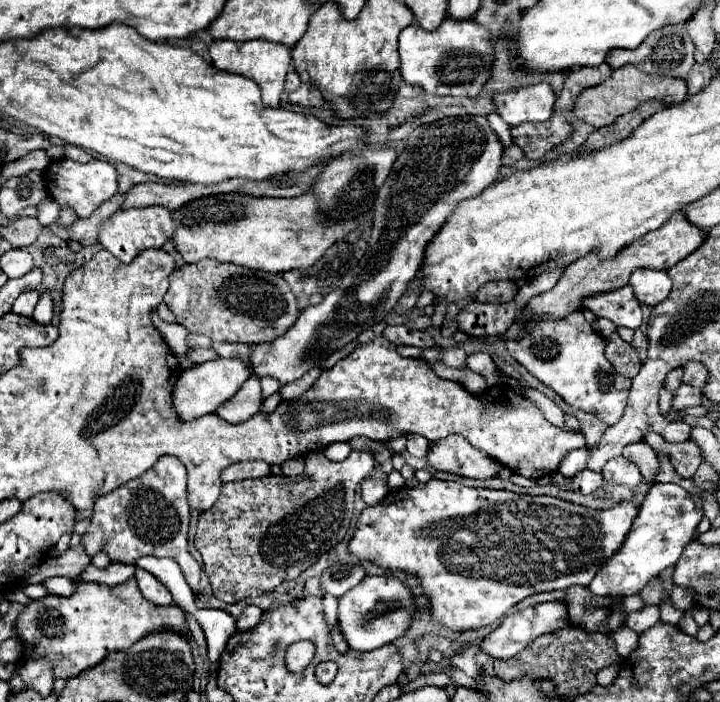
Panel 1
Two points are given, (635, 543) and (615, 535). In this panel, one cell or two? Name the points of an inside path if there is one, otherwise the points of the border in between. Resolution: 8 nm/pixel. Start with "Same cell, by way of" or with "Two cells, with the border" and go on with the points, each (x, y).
Two cells, with the border (588, 586), (591, 584), (593, 577), (601, 570), (601, 567), (613, 555), (616, 555), (617, 551), (620, 551), (635, 519), (639, 516), (640, 507)

